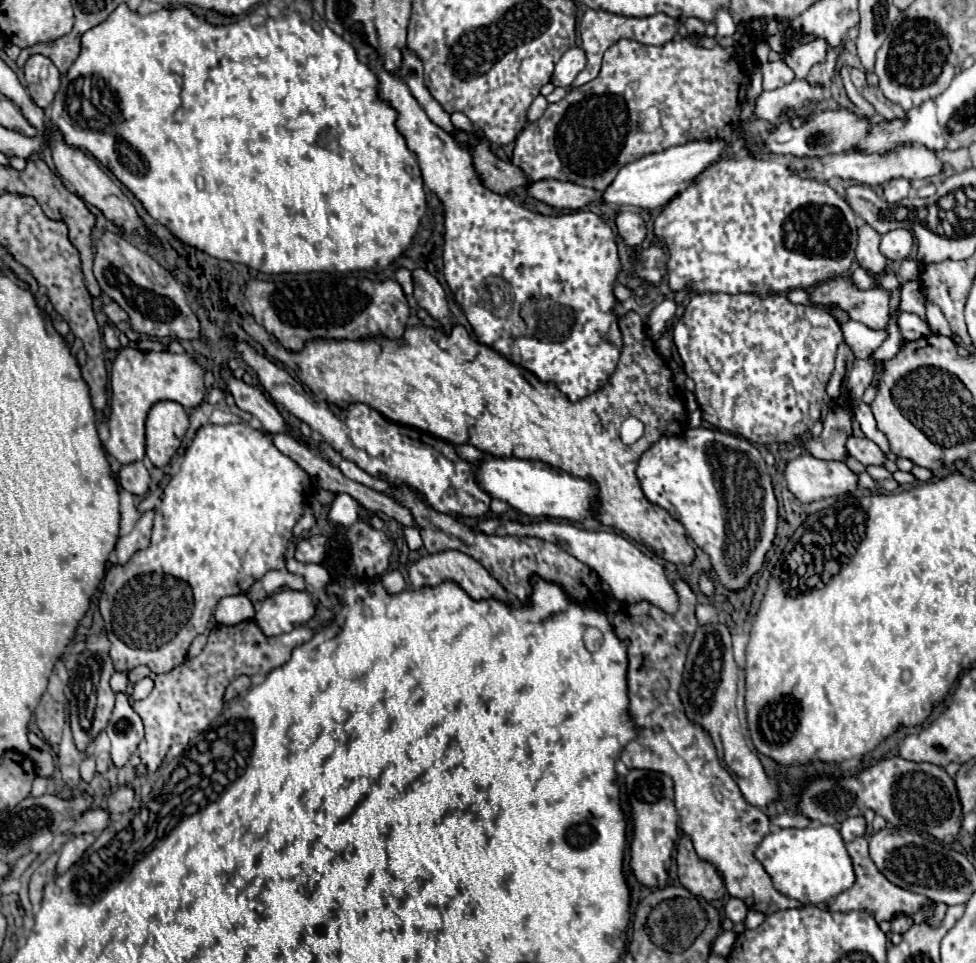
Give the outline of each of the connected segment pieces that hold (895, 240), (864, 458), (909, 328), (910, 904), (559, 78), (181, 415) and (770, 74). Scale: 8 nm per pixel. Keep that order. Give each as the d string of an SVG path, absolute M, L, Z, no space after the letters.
M894 229L886 235L882 235L880 251L890 261L902 261L908 257L912 249L912 233L906 229Z
M854 435L848 437L848 453L856 457L862 465L882 465L886 459L874 441L866 437L854 437Z
M902 313L898 317L898 325L902 329L902 335L906 341L916 341L920 337L928 337L930 335L930 327L928 323L918 317L916 313Z
M858 837L854 841L850 841L846 845L848 855L854 863L854 873L856 873L856 883L842 891L838 897L834 897L828 903L828 911L840 911L840 913L850 913L850 911L864 911L870 913L878 923L882 921L890 921L894 915L914 915L916 911L932 905L932 899L920 895L920 893L912 893L906 889L900 889L896 885L892 885L872 863L872 859L868 857L868 839L866 837Z
M580 47L568 49L562 55L562 59L556 63L556 69L552 73L552 85L568 89L572 85L572 81L576 79L576 75L584 69L584 65L586 65L584 51Z
M158 401L146 417L146 455L156 467L170 463L188 429L188 415L180 403Z
M782 59L780 61L774 61L774 63L764 63L762 65L764 89L784 87L788 83L788 73L792 73L792 69Z

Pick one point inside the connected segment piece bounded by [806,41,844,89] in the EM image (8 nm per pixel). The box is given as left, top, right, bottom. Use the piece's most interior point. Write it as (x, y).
(823, 73)

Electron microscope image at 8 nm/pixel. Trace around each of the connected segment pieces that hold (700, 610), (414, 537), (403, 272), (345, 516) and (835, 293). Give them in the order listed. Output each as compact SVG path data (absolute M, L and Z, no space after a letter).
M698 605L696 607L696 619L698 619L698 625L708 625L712 623L716 617L716 609L712 605Z
M404 527L404 535L406 535L406 543L408 543L408 547L410 547L412 551L422 549L424 541L422 541L422 537L420 537L420 533L418 533L416 527Z
M400 269L400 271L396 271L396 281L402 285L402 289L404 289L404 293L406 293L408 297L412 297L412 295L414 295L412 273L410 273L408 269Z
M336 493L330 509L330 521L338 523L342 527L350 527L360 513L360 503L350 497L348 493Z
M850 275L832 277L808 289L810 305L820 309L838 307L848 313L850 321L864 323L870 329L884 329L890 319L890 295L884 289L858 289L852 285Z

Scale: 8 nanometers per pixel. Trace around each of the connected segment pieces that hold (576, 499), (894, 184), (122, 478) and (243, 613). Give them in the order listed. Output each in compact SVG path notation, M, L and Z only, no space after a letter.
M490 457L476 463L476 483L492 499L510 503L528 517L556 517L582 521L592 515L590 505L596 501L596 485L592 481L576 479L570 473L552 469L542 461L522 461L516 457Z
M892 179L890 183L884 185L884 199L888 203L896 203L908 195L910 195L910 181L906 179Z
M136 461L136 463L130 463L130 465L124 465L118 473L118 483L122 489L134 493L134 495L140 495L144 497L144 493L148 493L148 487L150 487L150 475L144 467L142 461Z
M232 595L218 603L214 617L220 625L238 625L240 621L254 619L254 607L246 595Z

